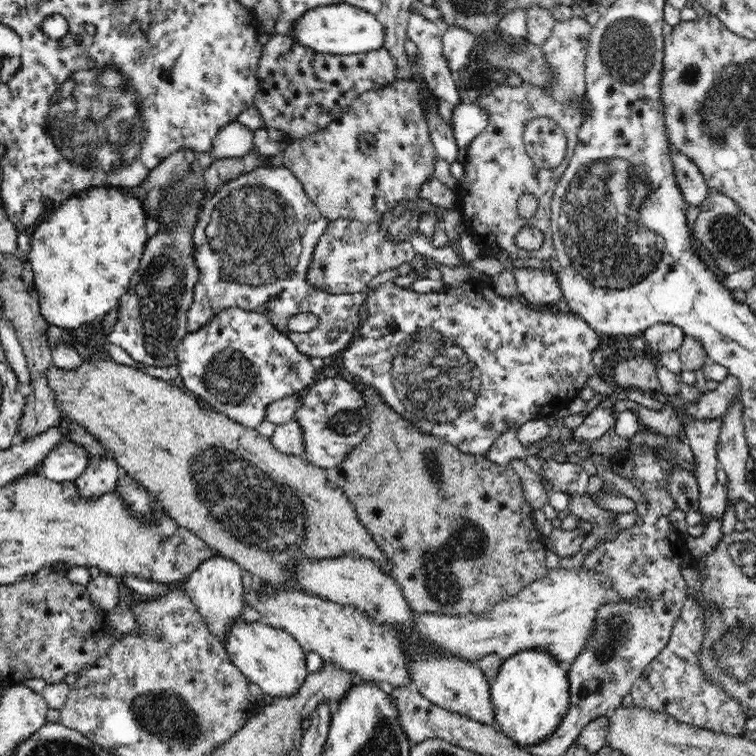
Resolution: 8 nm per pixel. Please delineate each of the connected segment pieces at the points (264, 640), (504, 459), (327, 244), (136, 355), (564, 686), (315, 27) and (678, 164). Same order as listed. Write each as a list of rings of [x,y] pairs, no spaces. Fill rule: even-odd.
[[[238,617],[228,636],[221,642],[242,675],[257,684],[264,694],[284,699],[292,697],[301,691],[309,676],[305,650],[289,632],[282,629],[270,628],[270,625],[262,624],[261,621],[248,623]]]
[[[515,425],[514,428],[508,428],[506,432],[502,432],[492,446],[489,448],[486,458],[496,464],[509,464],[513,460],[526,460],[528,456],[536,456],[542,447],[530,446],[524,447],[517,439],[517,428],[520,425]]]
[[[336,220],[328,223],[317,242],[308,281],[322,293],[363,293],[366,285],[383,272],[410,263],[417,255],[409,240],[394,243],[380,230],[380,222],[359,223],[358,220]]]
[[[189,168],[183,174],[182,180],[172,181],[164,188],[163,208],[159,211],[158,228],[155,236],[147,241],[141,262],[137,272],[130,279],[129,291],[121,296],[117,308],[119,317],[112,333],[108,335],[108,342],[120,346],[130,354],[136,362],[142,362],[146,366],[174,366],[177,364],[175,349],[179,342],[189,332],[187,330],[187,312],[193,303],[193,290],[197,283],[198,264],[194,258],[193,234],[201,219],[201,212],[205,208],[205,200],[211,196],[206,190],[204,172],[192,173]]]
[[[520,651],[503,659],[499,674],[490,683],[490,693],[497,728],[518,746],[536,747],[544,743],[569,712],[568,672],[547,652]]]
[[[335,4],[328,7],[318,7],[306,12],[302,20],[294,26],[294,41],[308,45],[318,52],[334,53],[336,55],[364,54],[384,48],[385,25],[380,21],[381,16],[370,14],[351,4]]]
[[[668,144],[670,157],[672,157],[672,169],[676,187],[682,192],[682,197],[689,206],[700,206],[708,198],[710,188],[706,184],[699,166],[692,162],[684,153],[676,150],[672,144]]]

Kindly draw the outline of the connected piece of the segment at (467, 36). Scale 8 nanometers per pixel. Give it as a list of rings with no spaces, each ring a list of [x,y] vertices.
[[[457,26],[448,27],[443,34],[443,55],[448,68],[453,74],[460,71],[469,62],[468,57],[477,37],[477,33]]]

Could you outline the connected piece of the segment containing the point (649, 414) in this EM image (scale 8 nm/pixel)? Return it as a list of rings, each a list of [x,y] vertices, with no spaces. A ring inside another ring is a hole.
[[[640,405],[638,416],[643,422],[644,429],[667,437],[678,436],[683,430],[678,412],[671,405],[665,405],[663,409],[657,411]]]

